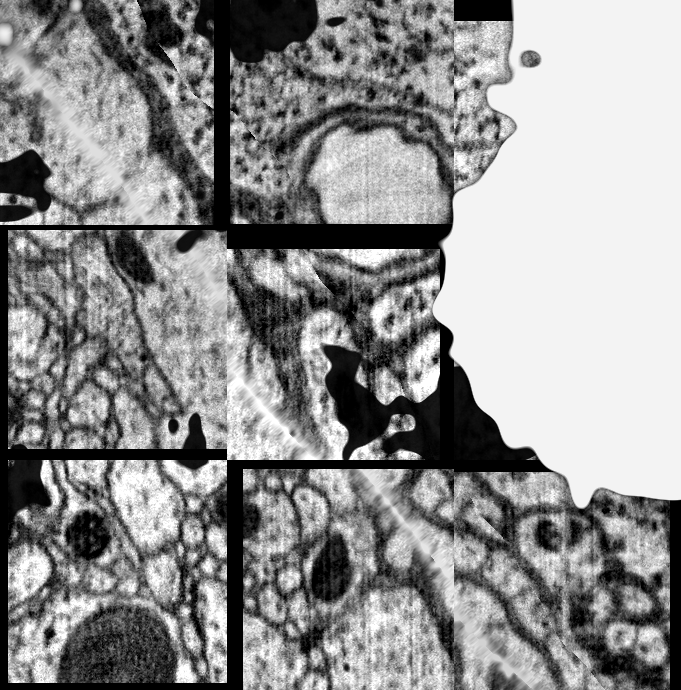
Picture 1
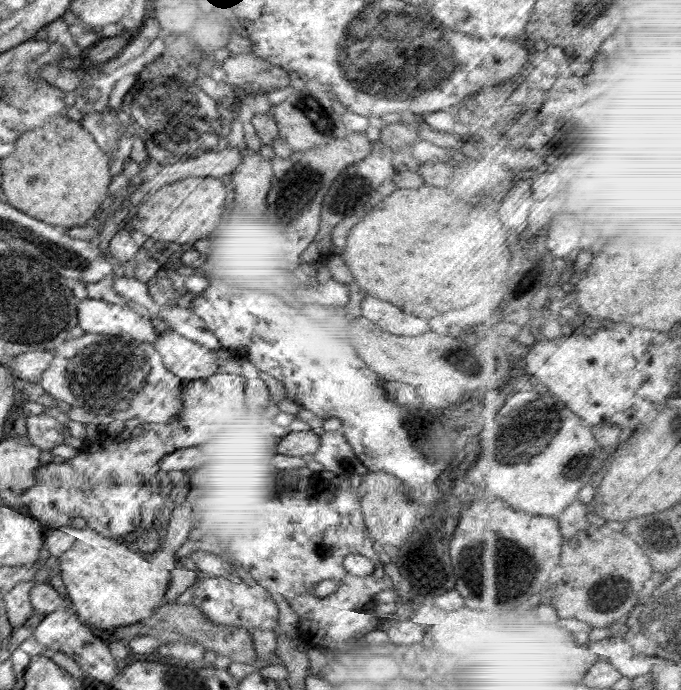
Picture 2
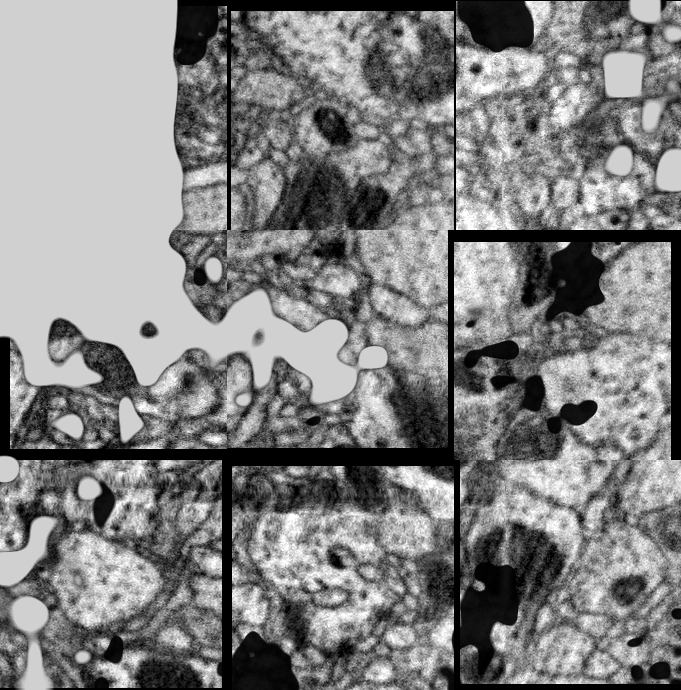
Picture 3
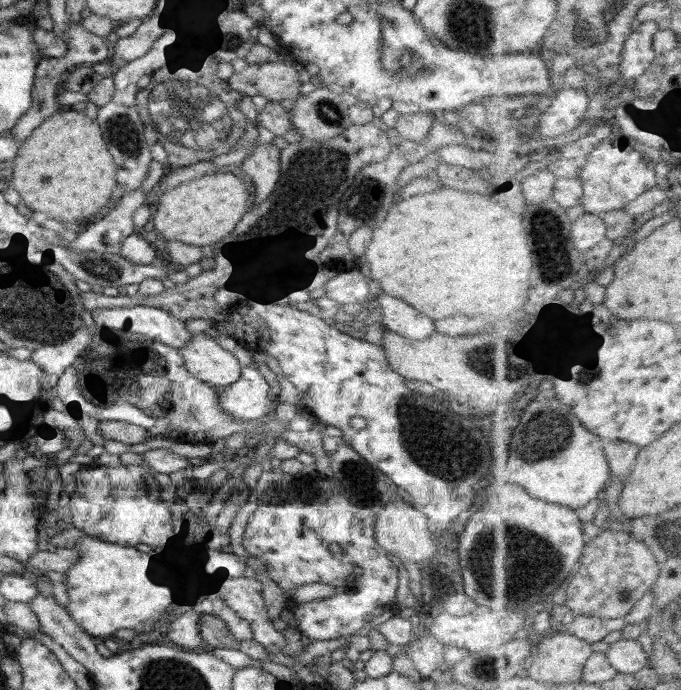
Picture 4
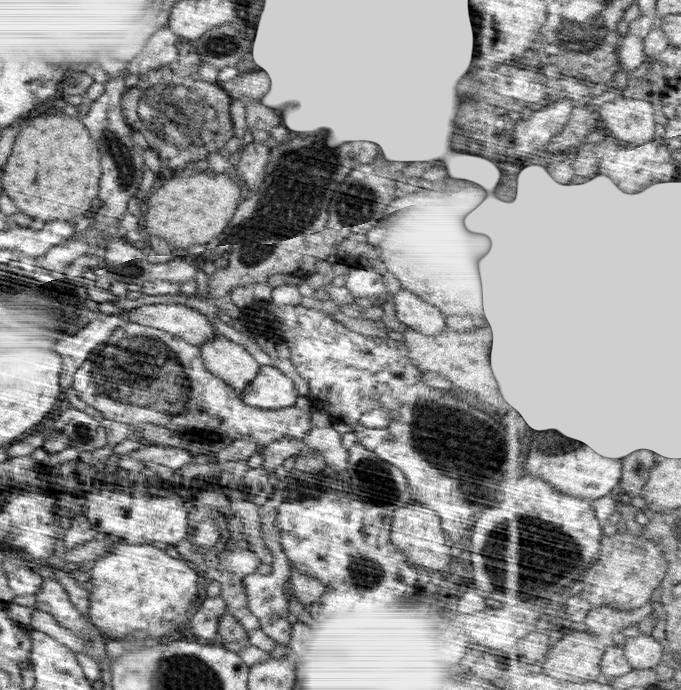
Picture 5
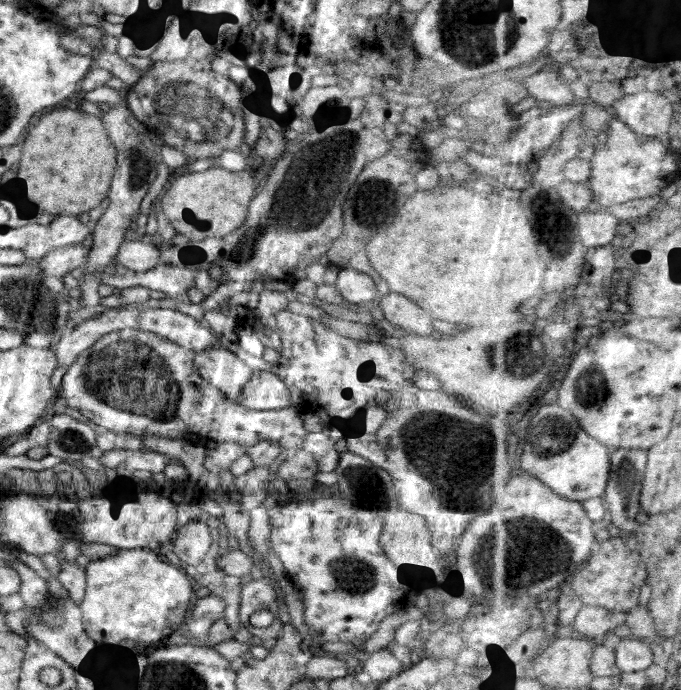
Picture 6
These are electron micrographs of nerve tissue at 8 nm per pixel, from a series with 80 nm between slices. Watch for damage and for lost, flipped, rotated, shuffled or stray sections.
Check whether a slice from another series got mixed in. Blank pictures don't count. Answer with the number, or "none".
1

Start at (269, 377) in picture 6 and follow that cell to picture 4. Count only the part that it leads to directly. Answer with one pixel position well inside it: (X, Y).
(247, 400)

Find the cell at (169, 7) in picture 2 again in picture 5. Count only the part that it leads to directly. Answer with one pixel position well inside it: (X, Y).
(190, 18)

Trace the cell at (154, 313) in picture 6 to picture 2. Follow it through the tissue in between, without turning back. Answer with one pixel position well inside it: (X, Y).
(94, 317)

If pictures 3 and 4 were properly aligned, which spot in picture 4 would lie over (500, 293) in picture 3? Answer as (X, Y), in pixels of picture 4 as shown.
(510, 282)

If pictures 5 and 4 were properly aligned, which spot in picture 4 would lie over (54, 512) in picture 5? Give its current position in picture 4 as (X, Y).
(41, 516)

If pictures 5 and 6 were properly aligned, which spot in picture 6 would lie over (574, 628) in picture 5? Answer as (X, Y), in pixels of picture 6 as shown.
(561, 632)

